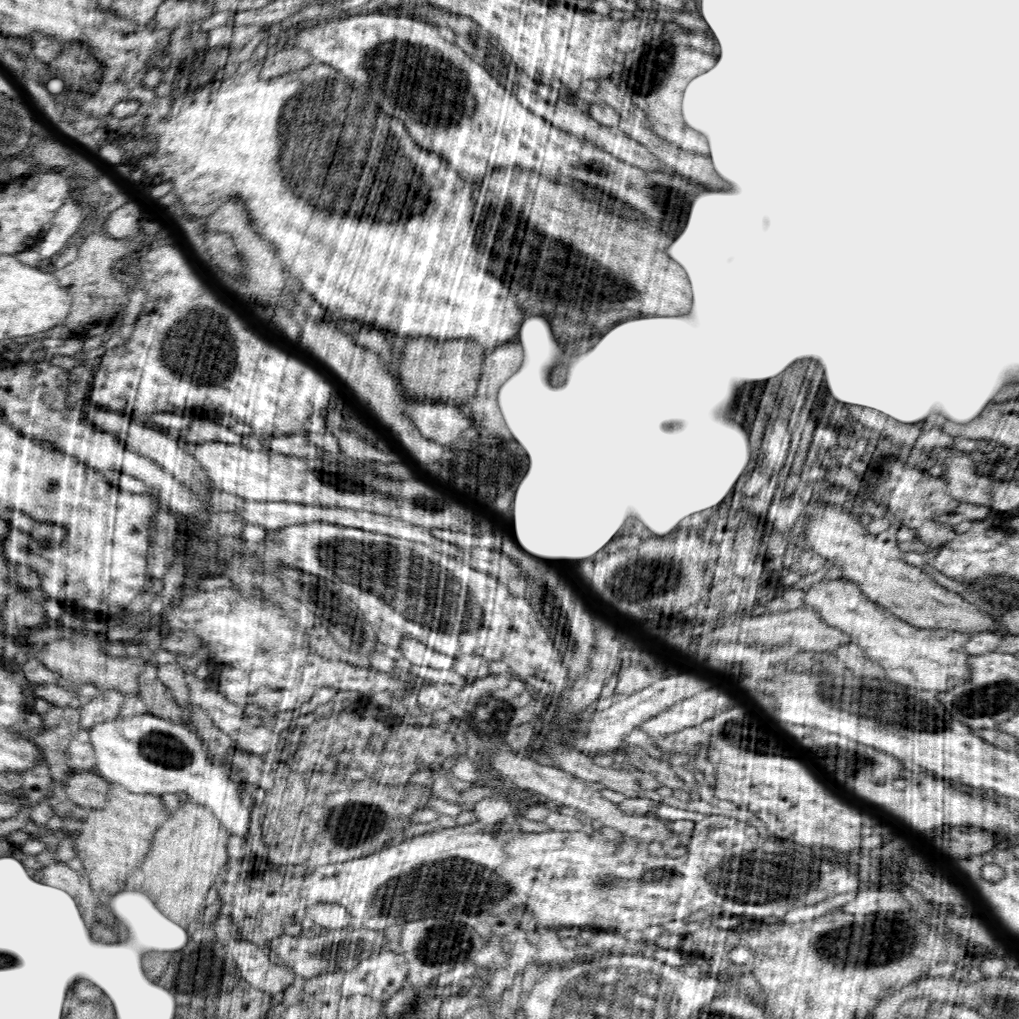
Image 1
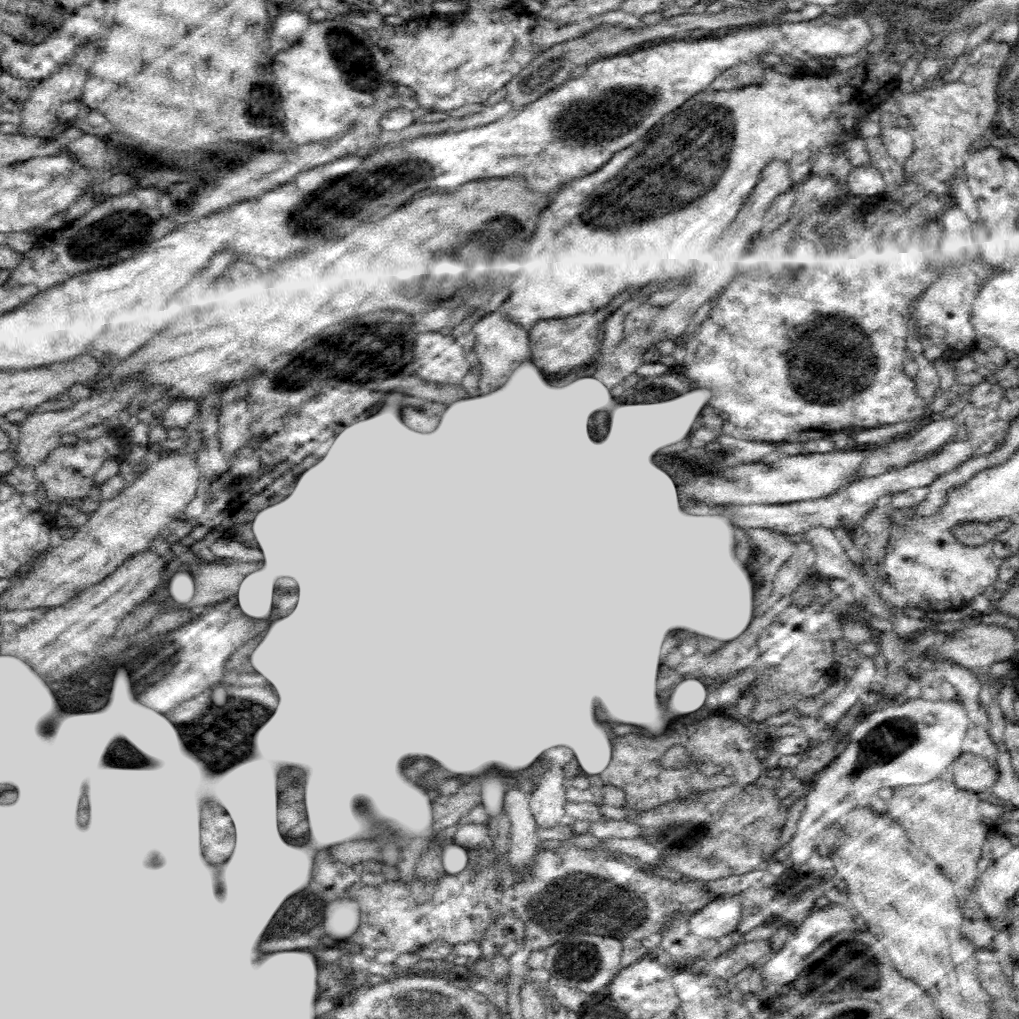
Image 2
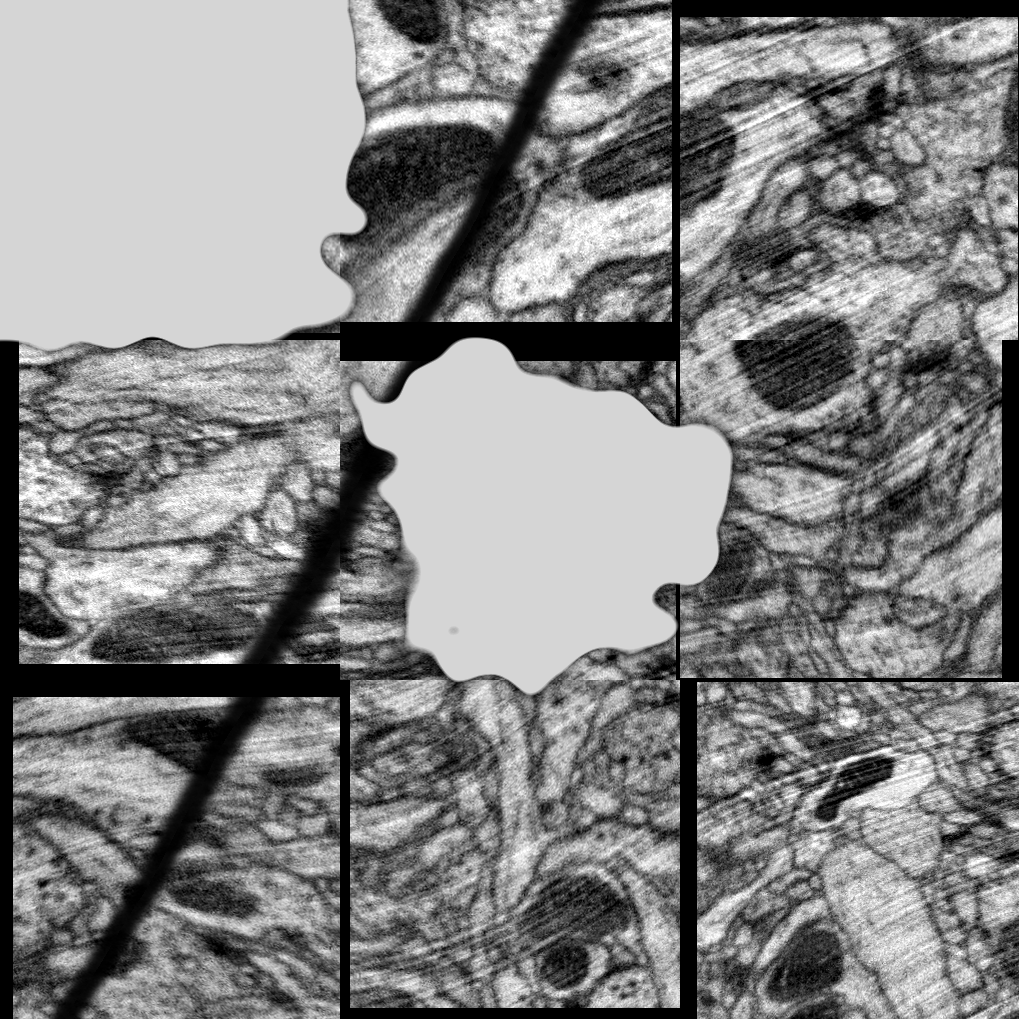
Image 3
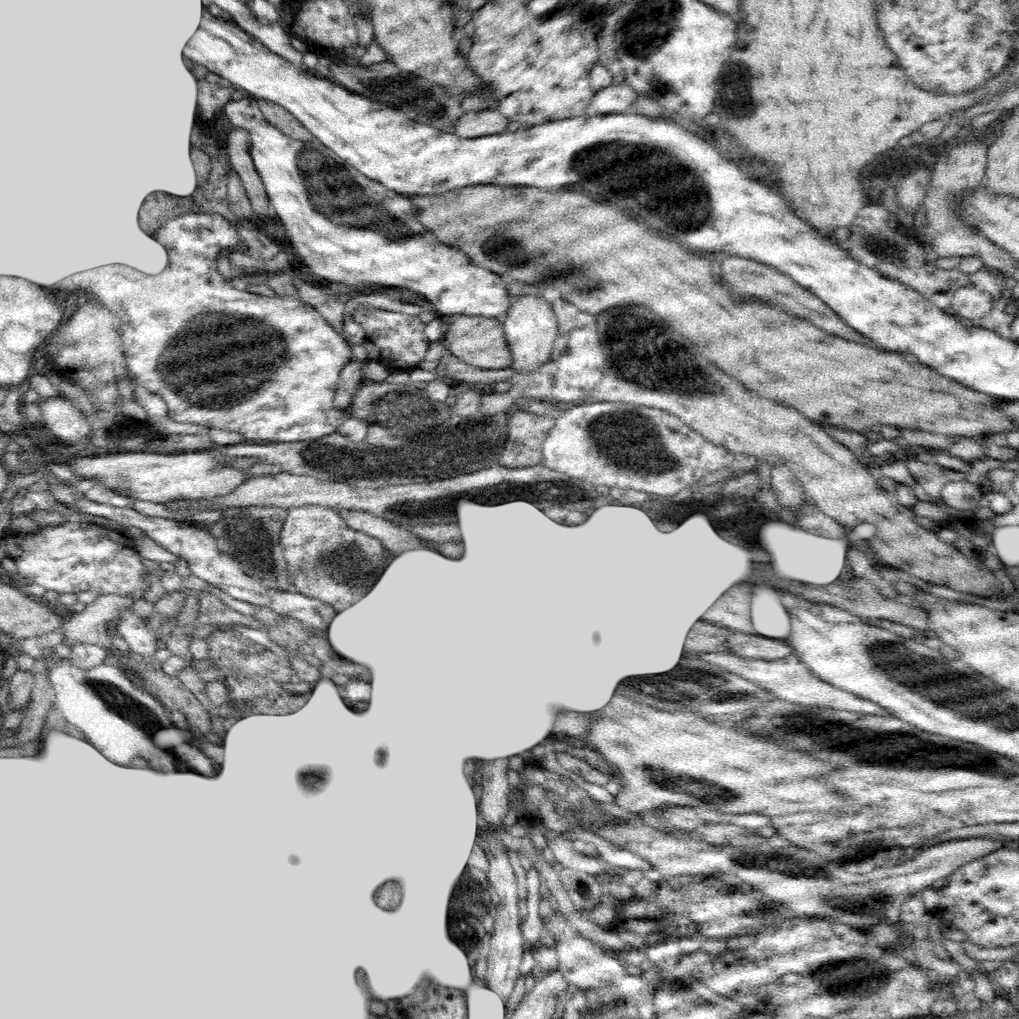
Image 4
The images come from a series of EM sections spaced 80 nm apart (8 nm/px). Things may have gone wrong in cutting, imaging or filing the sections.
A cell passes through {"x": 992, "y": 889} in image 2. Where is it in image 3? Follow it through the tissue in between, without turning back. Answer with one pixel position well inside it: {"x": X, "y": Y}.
{"x": 981, "y": 866}

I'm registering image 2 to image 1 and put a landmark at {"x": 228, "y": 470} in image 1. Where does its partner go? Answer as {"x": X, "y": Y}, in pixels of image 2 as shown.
{"x": 803, "y": 479}

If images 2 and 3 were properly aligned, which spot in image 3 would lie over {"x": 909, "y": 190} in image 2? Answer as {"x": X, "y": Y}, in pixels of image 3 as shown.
{"x": 923, "y": 206}

